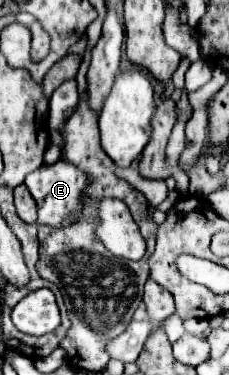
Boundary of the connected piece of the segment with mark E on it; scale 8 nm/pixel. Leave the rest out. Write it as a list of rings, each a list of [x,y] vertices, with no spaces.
[[[58,159],[56,163],[42,163],[38,169],[26,175],[24,185],[32,193],[38,203],[38,221],[36,225],[48,225],[52,229],[74,225],[76,219],[82,219],[82,197],[84,189],[90,185],[90,175],[84,173],[80,167],[66,159]]]

